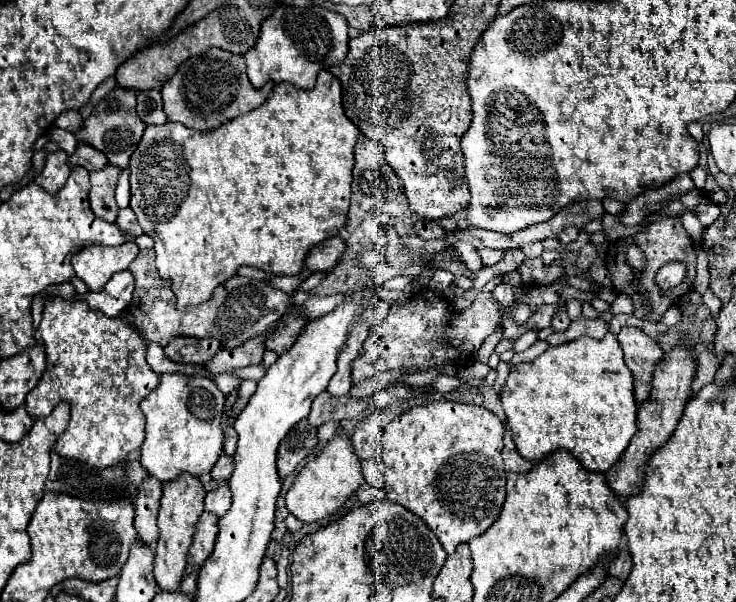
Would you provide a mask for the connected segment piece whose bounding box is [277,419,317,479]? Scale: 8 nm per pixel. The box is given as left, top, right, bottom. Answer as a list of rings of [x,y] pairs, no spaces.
[[[303,419],[285,435],[285,439],[277,451],[277,471],[279,471],[281,479],[285,479],[289,473],[293,473],[295,467],[299,465],[299,461],[303,461],[311,453],[311,449],[317,443],[315,433],[317,433],[317,429],[313,429]]]

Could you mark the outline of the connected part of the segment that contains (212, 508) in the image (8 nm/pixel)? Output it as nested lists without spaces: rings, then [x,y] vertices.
[[[221,485],[215,491],[209,491],[205,497],[205,511],[223,517],[225,511],[231,507],[231,491],[227,485]]]

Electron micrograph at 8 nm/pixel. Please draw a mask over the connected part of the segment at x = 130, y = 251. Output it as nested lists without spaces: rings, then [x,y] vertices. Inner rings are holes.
[[[127,241],[117,247],[89,245],[75,253],[73,269],[75,275],[81,277],[91,291],[101,291],[103,285],[111,279],[113,273],[123,271],[139,253],[139,247],[133,241]]]

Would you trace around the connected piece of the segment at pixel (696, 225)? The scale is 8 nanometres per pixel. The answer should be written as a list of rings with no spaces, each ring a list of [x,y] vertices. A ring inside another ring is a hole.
[[[683,211],[683,213],[679,215],[679,219],[681,219],[681,223],[683,223],[685,231],[687,231],[695,241],[701,241],[703,225],[701,225],[701,223],[699,223],[699,219],[695,217],[695,213],[691,213],[691,211]]]

